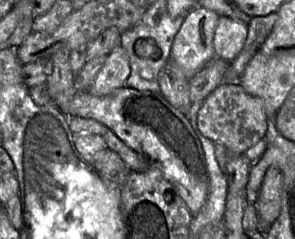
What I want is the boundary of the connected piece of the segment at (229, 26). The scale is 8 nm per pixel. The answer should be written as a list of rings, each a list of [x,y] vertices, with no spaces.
[[[220,16],[213,39],[216,57],[232,62],[242,50],[247,34],[247,24]]]

